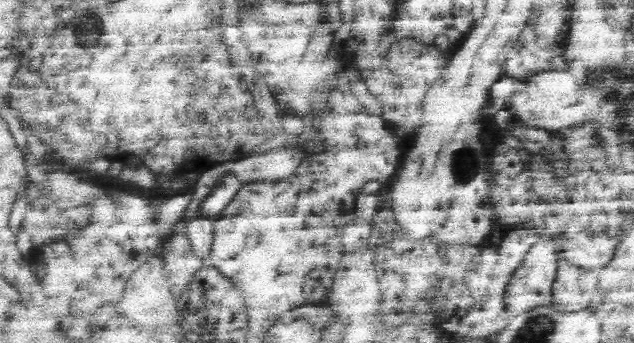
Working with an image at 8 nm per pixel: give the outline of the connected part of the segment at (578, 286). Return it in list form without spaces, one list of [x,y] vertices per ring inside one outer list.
[[[563,255],[551,301],[567,313],[593,308],[600,298],[596,291],[598,274],[599,271],[580,267]]]

